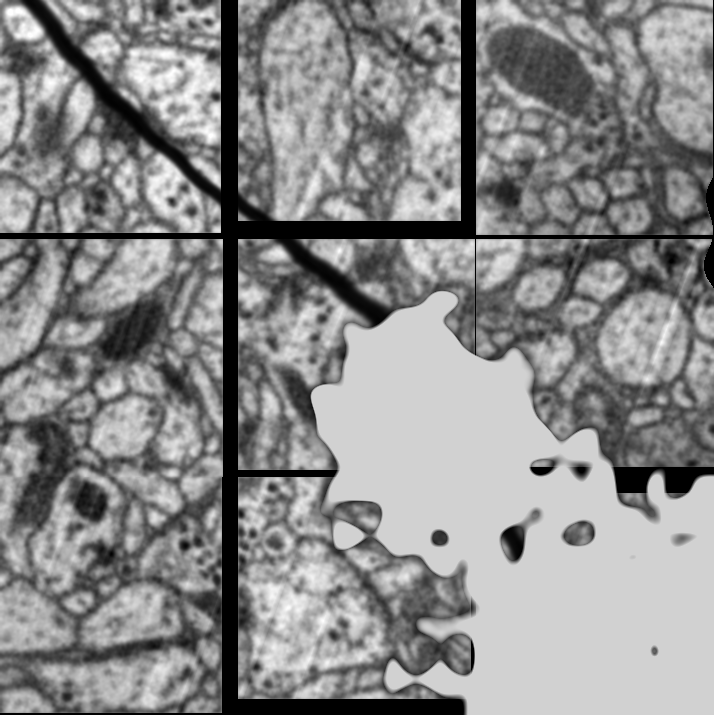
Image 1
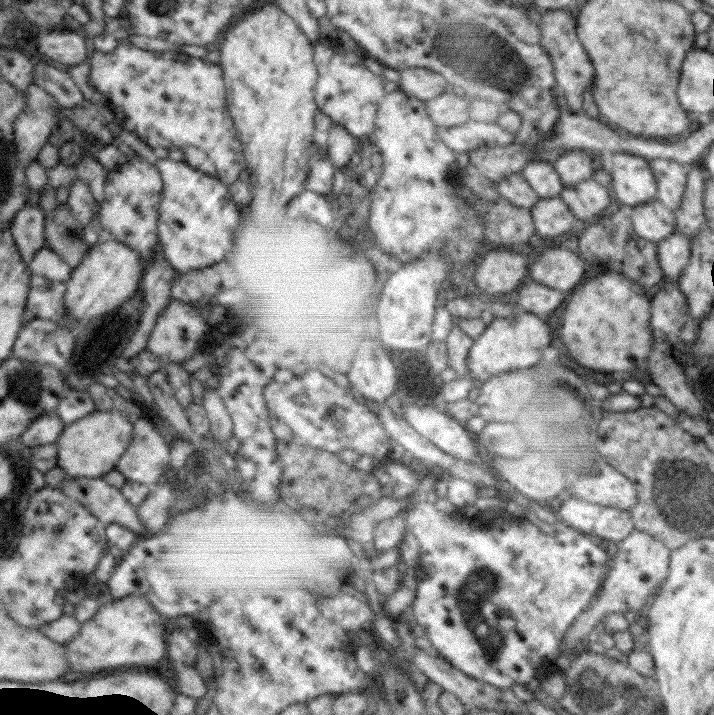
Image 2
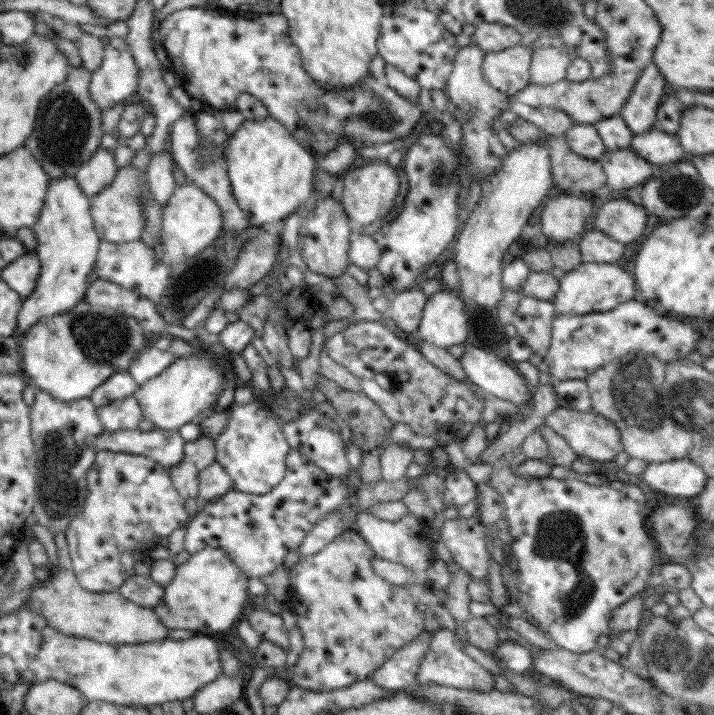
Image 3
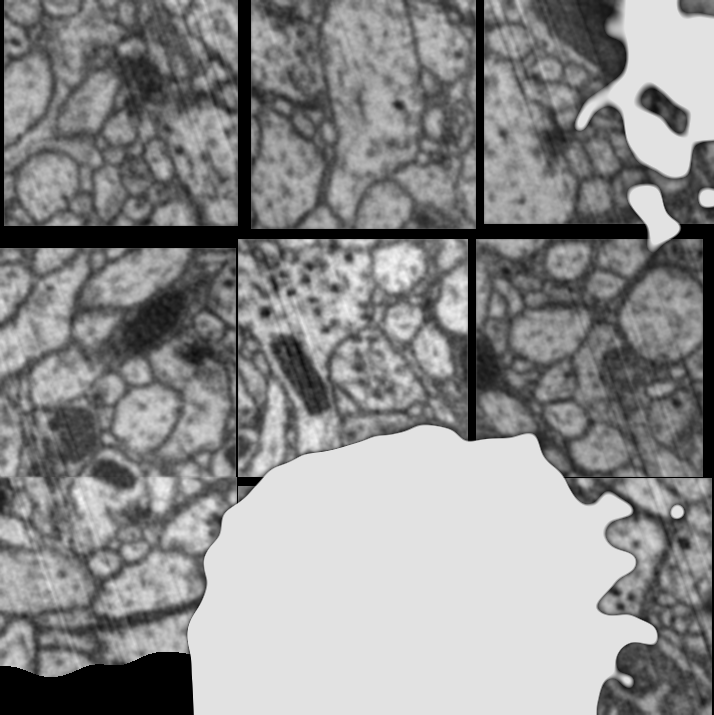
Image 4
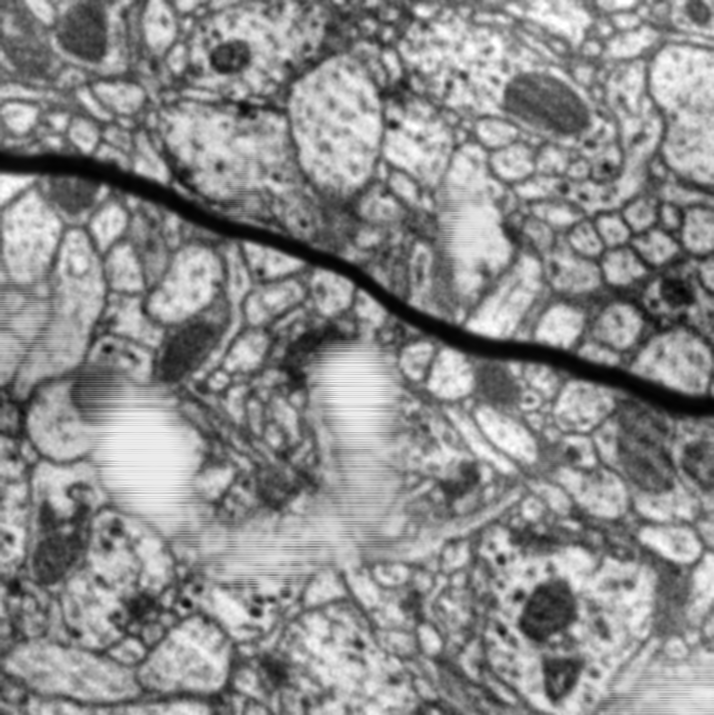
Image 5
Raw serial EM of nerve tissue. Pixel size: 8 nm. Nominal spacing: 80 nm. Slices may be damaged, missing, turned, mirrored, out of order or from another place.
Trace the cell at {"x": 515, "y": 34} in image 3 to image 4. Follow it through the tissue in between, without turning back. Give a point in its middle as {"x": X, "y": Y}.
{"x": 513, "y": 42}

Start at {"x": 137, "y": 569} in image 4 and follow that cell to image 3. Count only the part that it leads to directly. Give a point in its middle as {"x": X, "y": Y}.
{"x": 208, "y": 593}

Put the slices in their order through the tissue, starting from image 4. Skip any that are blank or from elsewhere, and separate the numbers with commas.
4, 1, 2, 5, 3

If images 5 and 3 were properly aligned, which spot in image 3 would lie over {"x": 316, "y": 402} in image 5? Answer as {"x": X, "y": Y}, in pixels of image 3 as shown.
{"x": 312, "y": 346}

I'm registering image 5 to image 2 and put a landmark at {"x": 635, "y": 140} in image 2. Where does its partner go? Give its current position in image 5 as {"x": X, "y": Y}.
{"x": 703, "y": 194}

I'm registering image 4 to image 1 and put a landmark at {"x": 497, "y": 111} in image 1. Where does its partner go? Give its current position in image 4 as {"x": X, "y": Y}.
{"x": 541, "y": 61}

